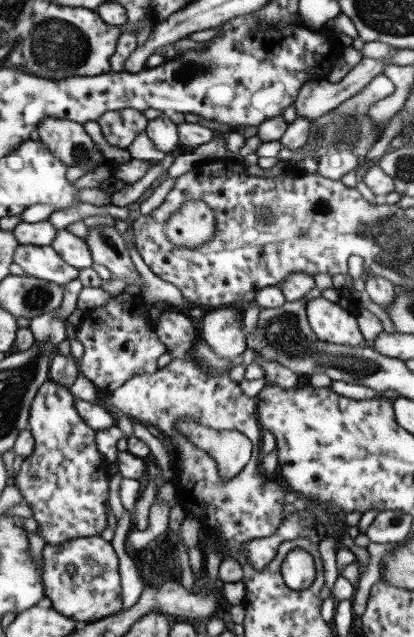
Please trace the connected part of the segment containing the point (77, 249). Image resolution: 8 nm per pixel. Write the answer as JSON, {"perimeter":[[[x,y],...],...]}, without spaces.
{"perimeter":[[[57,229],[51,247],[64,259],[66,264],[82,270],[92,266],[93,260],[90,249],[83,238],[80,238],[68,229]]]}

